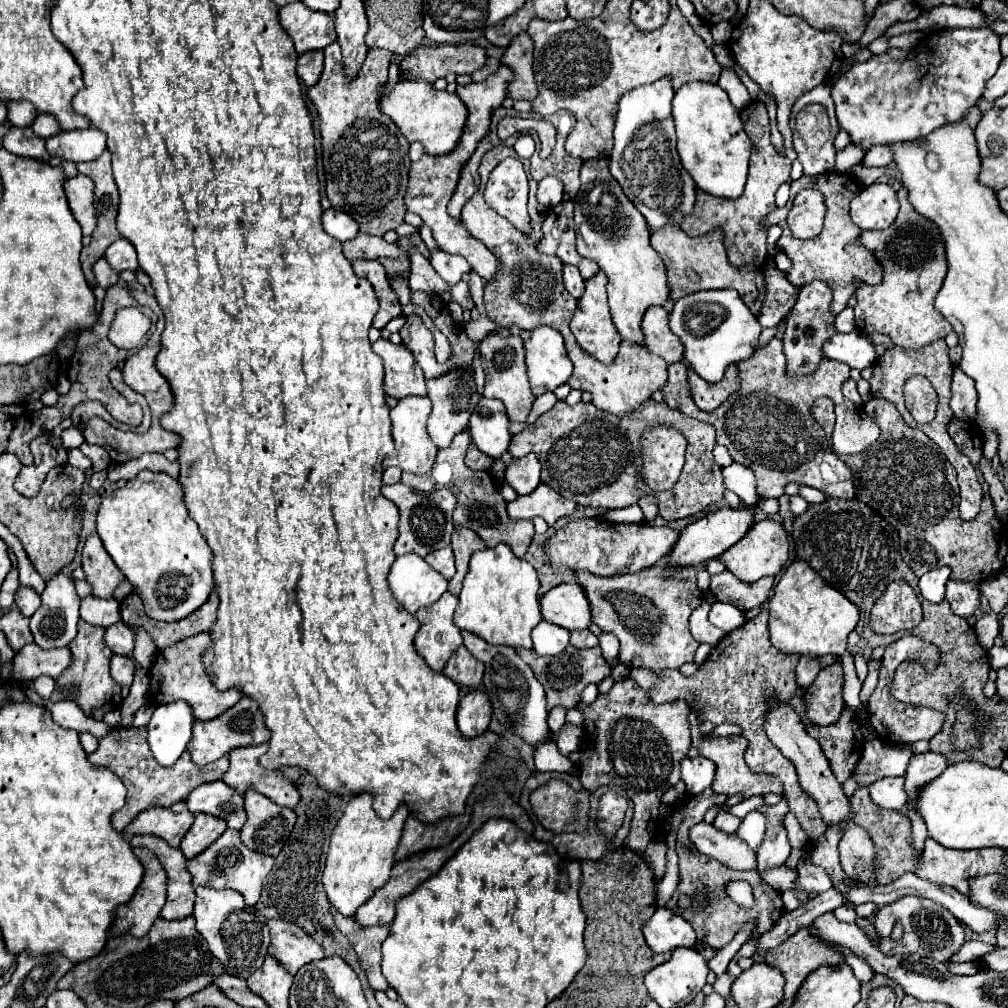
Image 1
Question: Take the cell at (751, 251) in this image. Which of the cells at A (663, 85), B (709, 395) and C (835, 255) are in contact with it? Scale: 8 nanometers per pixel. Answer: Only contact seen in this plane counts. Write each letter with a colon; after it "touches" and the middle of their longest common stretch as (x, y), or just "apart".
A: touches (692, 208)
B: apart
C: touches (767, 216)

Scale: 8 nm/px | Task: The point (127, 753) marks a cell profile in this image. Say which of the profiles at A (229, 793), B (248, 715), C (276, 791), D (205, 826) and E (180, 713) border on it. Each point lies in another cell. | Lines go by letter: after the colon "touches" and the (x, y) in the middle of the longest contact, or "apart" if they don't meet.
A: touches (201, 784)
B: touches (204, 764)
C: touches (228, 766)
D: apart
E: touches (155, 757)

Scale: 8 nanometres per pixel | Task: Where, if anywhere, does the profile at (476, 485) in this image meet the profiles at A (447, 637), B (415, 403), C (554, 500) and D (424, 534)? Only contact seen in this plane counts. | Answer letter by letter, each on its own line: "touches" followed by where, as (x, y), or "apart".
A: apart
B: touches (424, 472)
C: touches (514, 518)
D: touches (434, 490)

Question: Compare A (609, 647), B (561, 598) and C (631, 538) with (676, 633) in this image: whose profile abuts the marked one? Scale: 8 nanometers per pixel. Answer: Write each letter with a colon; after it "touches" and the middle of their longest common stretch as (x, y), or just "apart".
A: touches (615, 638)
B: touches (587, 598)
C: touches (617, 574)

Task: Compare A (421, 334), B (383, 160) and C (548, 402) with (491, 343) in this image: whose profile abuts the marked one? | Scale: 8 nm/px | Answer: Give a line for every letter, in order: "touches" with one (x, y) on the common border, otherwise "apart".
A: apart
B: apart
C: touches (531, 408)

